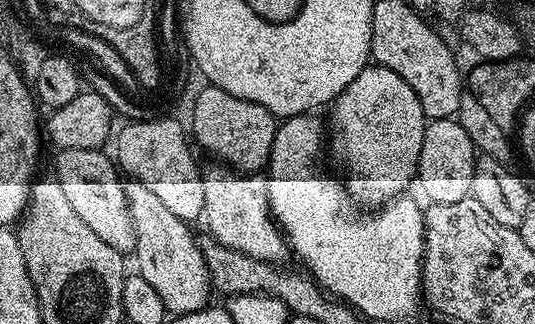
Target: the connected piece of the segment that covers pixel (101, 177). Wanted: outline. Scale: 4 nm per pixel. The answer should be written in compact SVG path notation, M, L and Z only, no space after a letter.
M63 148L57 153L58 161L54 164L53 175L60 182L60 190L64 190L72 210L76 210L76 215L100 239L108 242L108 246L112 246L112 250L130 254L134 252L136 242L130 203L124 194L124 180L120 175L117 163L111 157L109 160L104 153L105 151L96 148L92 150Z

